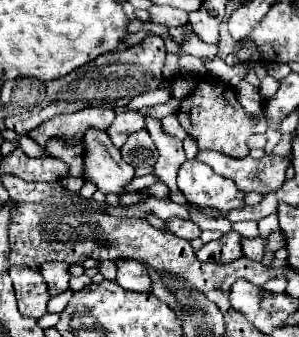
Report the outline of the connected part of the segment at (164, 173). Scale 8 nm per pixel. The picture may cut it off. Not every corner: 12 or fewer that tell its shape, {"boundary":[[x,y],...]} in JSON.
{"boundary":[[145,118],[159,150],[153,176],[167,184],[169,198],[187,202],[177,172],[187,160],[183,144],[161,130],[161,120]]}

